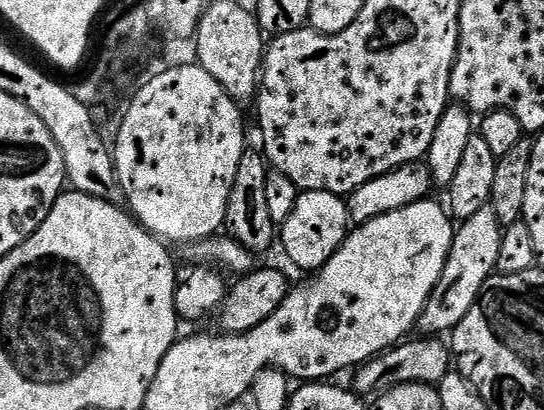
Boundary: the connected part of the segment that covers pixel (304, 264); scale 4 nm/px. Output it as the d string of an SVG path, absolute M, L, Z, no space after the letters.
M302 192L299 200L290 208L286 221L280 224L280 244L286 256L298 268L309 274L317 273L336 254L348 235L346 200L331 192Z

